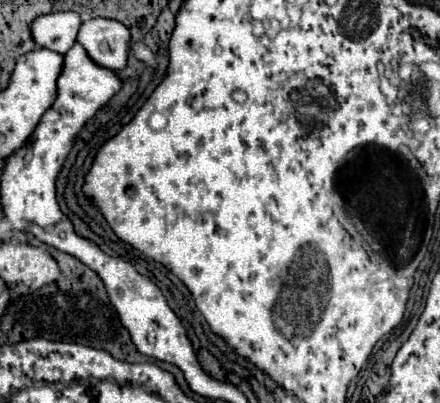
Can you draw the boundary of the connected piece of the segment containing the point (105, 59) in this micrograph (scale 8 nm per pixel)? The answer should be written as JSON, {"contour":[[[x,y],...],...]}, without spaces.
{"contour":[[[93,18],[83,22],[77,42],[83,44],[87,54],[105,68],[121,70],[127,66],[131,32],[117,20]]]}

